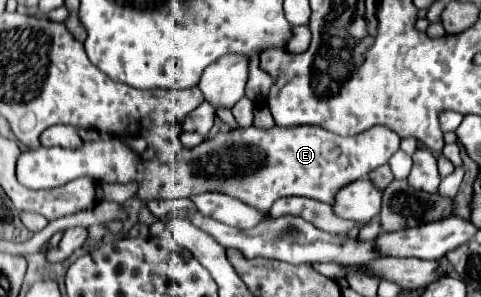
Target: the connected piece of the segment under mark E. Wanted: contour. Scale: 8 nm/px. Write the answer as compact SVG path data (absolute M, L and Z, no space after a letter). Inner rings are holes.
M164 123L154 129L154 149L156 157L144 161L118 137L82 141L78 149L40 147L36 151L24 151L18 157L16 177L28 189L54 189L78 177L122 185L136 181L136 197L144 203L154 199L190 199L206 191L216 191L268 213L276 199L288 195L334 203L334 191L354 179L368 177L370 171L384 165L400 149L400 137L386 127L372 127L356 137L338 137L318 125L274 125L270 129L252 125L220 131L200 145L186 149L180 143L178 129Z

